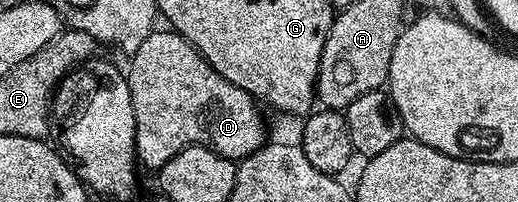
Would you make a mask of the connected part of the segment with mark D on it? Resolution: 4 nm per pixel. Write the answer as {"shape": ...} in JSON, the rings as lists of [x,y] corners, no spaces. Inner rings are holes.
{"shape":[[[156,28],[152,30],[151,35],[145,40],[145,44],[141,44],[141,48],[137,48],[134,54],[130,55],[129,62],[131,62],[131,67],[126,67],[125,73],[127,75],[127,83],[129,84],[129,92],[133,96],[135,156],[140,167],[148,166],[151,172],[158,172],[169,160],[173,160],[173,156],[177,156],[177,152],[181,152],[190,146],[208,146],[210,150],[217,152],[221,156],[232,160],[242,160],[248,158],[253,152],[257,152],[265,144],[265,139],[268,135],[266,136],[267,130],[263,127],[263,114],[259,111],[259,109],[261,109],[260,103],[256,101],[249,92],[237,88],[237,84],[225,80],[225,76],[218,74],[217,71],[199,55],[197,48],[193,48],[193,44],[189,44],[189,40],[182,38],[182,36],[175,33],[174,30],[170,28]]]}

